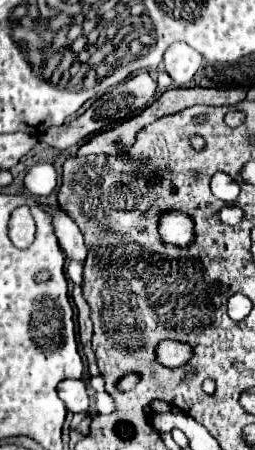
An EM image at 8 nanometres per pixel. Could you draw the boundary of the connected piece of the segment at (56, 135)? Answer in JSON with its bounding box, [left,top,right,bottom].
[44,72,158,150]

